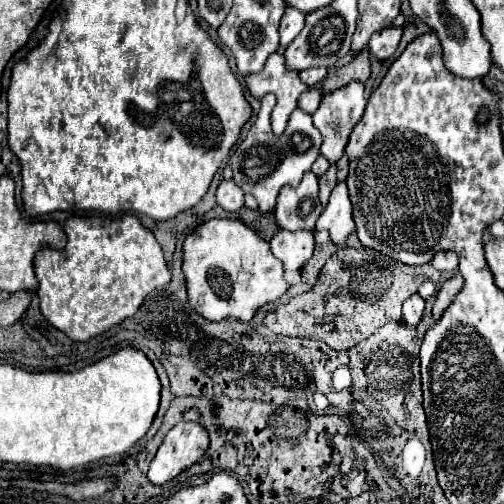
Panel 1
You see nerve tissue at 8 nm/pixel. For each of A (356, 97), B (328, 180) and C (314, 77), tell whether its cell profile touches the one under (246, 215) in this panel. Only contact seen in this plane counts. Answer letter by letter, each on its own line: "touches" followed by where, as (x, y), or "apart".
A: apart
B: apart
C: apart

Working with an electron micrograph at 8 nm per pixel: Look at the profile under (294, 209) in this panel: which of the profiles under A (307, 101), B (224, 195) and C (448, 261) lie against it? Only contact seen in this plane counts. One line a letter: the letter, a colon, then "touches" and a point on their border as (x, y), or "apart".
A: apart
B: apart
C: apart

